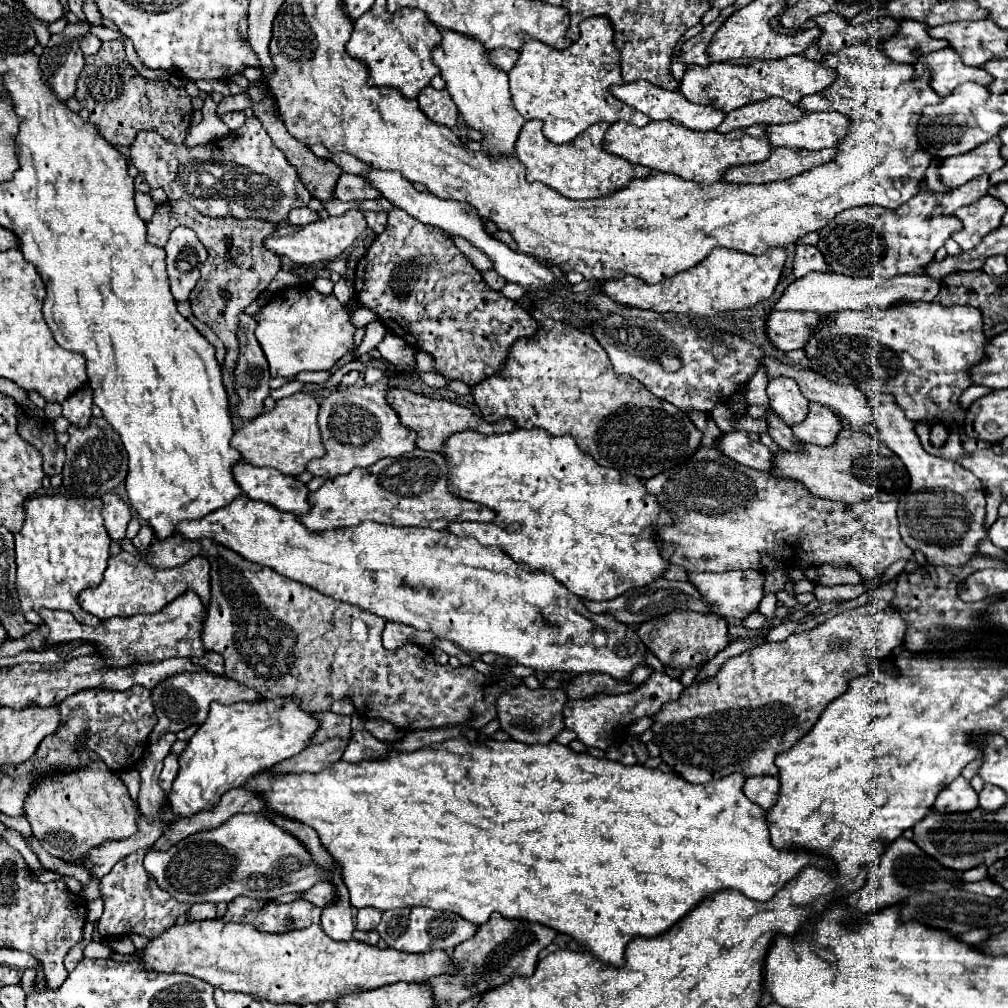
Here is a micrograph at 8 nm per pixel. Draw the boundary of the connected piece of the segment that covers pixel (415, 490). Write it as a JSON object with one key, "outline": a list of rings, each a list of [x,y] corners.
{"outline":[[[415,448],[407,456],[383,458],[367,468],[355,468],[349,474],[329,478],[311,494],[311,512],[301,516],[309,530],[333,530],[359,526],[365,520],[391,526],[425,526],[445,530],[451,522],[461,520],[495,520],[495,512],[487,506],[457,498],[449,492],[449,464],[441,452],[425,452]]]}

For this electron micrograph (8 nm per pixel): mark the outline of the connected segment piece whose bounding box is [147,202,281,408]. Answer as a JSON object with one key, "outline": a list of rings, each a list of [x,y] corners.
{"outline":[[[163,202],[157,206],[153,218],[147,222],[147,240],[155,246],[165,246],[169,234],[177,226],[189,226],[197,232],[199,240],[205,244],[209,258],[201,270],[201,278],[193,288],[189,302],[193,316],[213,328],[219,340],[225,344],[225,362],[223,362],[223,384],[229,396],[231,406],[239,406],[239,396],[235,392],[233,368],[239,360],[239,314],[253,302],[257,296],[267,290],[275,274],[281,270],[281,258],[271,250],[265,250],[263,240],[275,230],[271,222],[265,220],[237,220],[237,218],[209,218],[199,214],[187,202]]]}

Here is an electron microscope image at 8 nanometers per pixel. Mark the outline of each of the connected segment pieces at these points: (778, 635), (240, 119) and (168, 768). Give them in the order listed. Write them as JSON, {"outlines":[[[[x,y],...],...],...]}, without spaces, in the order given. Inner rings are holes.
{"outlines":[[[[789,621],[787,623],[780,624],[778,626],[773,627],[767,635],[767,641],[768,642],[782,642],[788,636],[794,633],[796,628],[800,624],[801,623],[799,621],[798,622]]],[[[229,112],[229,114],[223,114],[221,120],[233,130],[233,128],[243,126],[243,122],[245,122],[245,114],[243,114],[243,112]]],[[[169,754],[169,756],[165,758],[163,770],[161,770],[161,774],[159,774],[159,786],[161,786],[165,792],[171,790],[171,784],[173,784],[173,780],[175,780],[175,776],[177,776],[177,770],[179,770],[177,756],[175,756],[175,754]]]]}

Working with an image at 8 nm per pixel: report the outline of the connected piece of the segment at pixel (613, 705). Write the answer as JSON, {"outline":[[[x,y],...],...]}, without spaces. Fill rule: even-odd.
{"outline":[[[653,672],[641,686],[637,686],[627,694],[617,694],[617,696],[597,694],[583,700],[569,700],[563,708],[563,722],[565,728],[575,732],[585,746],[607,750],[611,744],[619,744],[623,740],[627,724],[631,726],[635,720],[643,716],[653,716],[655,712],[659,712],[659,708],[665,702],[677,700],[681,692],[683,692],[683,684],[677,678],[663,676],[661,672]]]}

